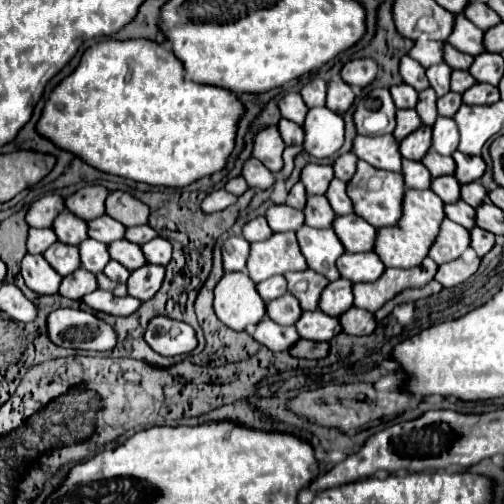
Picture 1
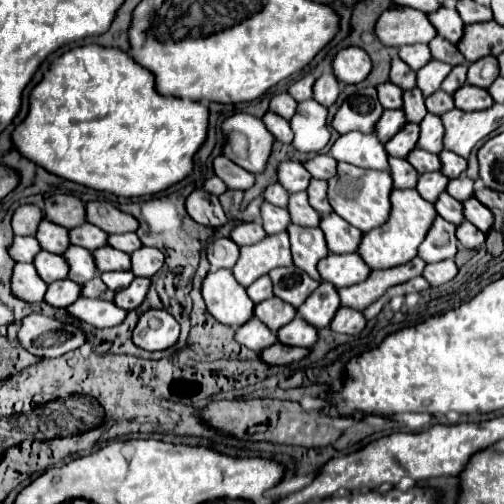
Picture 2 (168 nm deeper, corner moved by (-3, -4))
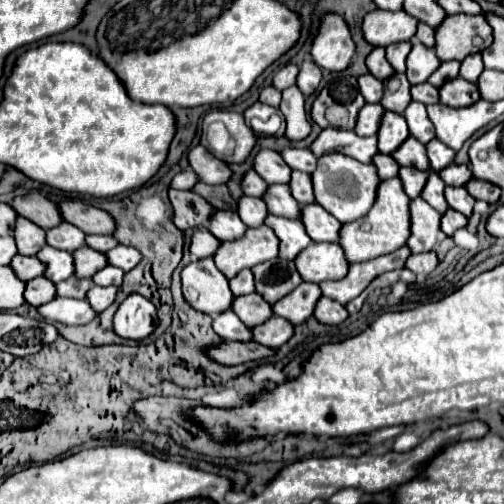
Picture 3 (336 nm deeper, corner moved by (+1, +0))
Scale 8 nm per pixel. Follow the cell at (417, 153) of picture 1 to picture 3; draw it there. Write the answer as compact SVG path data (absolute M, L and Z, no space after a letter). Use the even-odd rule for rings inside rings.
M383 112L381 122L379 122L377 138L379 138L377 148L379 148L381 154L391 154L393 150L397 150L397 146L401 146L409 138L405 118L401 114Z

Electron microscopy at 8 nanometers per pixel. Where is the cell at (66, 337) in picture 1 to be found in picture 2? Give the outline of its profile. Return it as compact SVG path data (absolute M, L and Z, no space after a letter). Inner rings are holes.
M29 314L21 322L19 340L35 356L55 358L87 344L87 334L79 326L63 324L43 314Z

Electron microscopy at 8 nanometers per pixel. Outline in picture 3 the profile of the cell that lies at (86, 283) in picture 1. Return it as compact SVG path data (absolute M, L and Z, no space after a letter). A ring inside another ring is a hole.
M39 276L33 278L25 284L25 292L23 298L29 306L41 306L45 302L49 302L51 298L55 298L55 290L53 290L53 282L49 282L47 278Z

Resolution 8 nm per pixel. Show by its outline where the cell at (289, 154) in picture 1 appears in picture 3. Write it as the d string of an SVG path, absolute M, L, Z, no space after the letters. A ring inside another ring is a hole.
M169 190L169 200L173 206L171 220L179 230L209 226L209 216L215 212L215 208L199 194L191 190Z

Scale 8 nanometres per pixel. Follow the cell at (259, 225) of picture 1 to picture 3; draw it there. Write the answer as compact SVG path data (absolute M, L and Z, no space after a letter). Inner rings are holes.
M215 210L209 218L209 232L217 236L221 242L223 240L233 240L245 234L247 226L241 222L237 212L231 210Z

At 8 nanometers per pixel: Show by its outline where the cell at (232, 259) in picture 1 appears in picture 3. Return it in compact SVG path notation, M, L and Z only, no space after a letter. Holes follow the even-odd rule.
M195 230L191 236L191 246L189 246L193 260L213 256L213 250L217 250L217 244L219 240L209 230Z

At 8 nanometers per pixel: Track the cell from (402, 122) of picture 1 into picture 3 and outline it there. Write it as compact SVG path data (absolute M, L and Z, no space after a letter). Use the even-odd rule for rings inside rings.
M365 104L359 114L357 114L357 124L355 124L355 134L361 136L373 136L377 134L377 122L381 120L383 114L383 106L381 104Z

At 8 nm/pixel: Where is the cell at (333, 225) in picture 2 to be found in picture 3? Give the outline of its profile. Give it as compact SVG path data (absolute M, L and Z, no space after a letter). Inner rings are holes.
M307 204L301 208L301 222L313 242L337 242L341 222L337 222L323 206Z

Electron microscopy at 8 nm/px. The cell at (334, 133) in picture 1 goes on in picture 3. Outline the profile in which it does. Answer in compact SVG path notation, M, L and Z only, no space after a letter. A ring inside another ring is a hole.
M297 86L283 90L283 100L281 100L279 110L285 116L285 122L287 122L285 136L289 140L303 140L309 136L311 124L309 124L307 114L305 114L305 98L297 90Z

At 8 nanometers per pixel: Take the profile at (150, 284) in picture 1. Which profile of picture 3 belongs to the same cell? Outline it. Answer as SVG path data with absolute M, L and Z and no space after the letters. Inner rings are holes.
M91 286L89 292L87 292L87 302L91 304L91 308L95 312L101 312L107 306L111 306L115 302L115 298L117 298L117 288L115 286L107 286L107 288Z

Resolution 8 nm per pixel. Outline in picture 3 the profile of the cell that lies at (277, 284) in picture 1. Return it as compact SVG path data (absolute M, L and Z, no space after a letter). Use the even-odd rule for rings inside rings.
M241 270L241 272L237 274L237 278L231 278L231 280L229 280L229 288L231 288L231 292L233 292L235 296L247 294L247 292L255 292L251 270Z

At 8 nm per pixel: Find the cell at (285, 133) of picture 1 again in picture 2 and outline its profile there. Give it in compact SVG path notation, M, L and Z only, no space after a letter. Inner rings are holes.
M267 112L267 114L263 116L263 122L265 122L265 126L273 132L275 140L279 140L279 142L283 142L283 144L291 144L291 142L293 142L293 130L291 130L291 126L289 126L289 122L287 122L285 118L281 118L279 114Z

